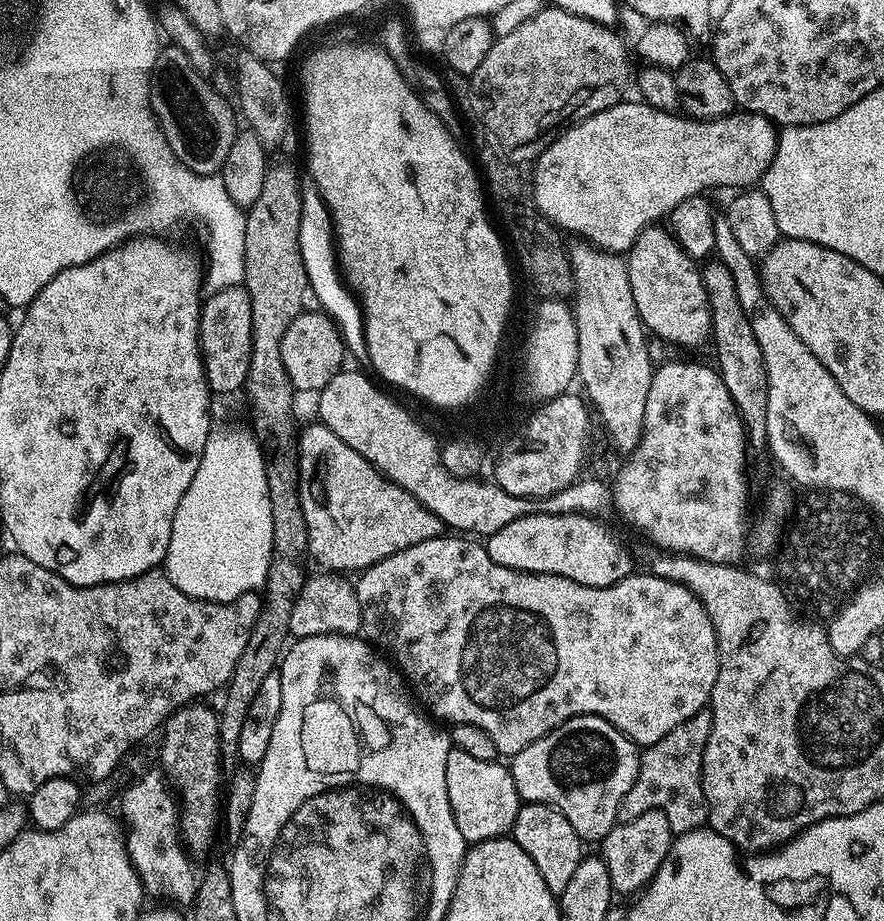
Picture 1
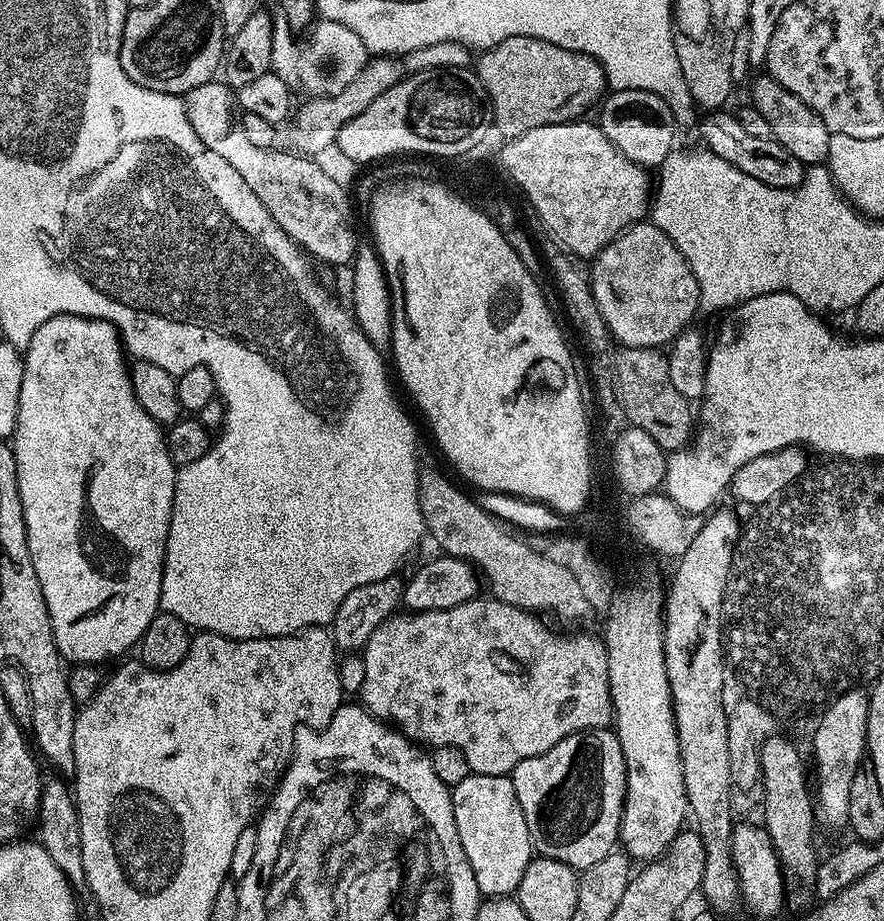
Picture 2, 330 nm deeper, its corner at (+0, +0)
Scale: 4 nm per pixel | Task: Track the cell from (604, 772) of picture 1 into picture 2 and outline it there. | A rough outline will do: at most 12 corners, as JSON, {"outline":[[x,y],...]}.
{"outline":[[615,731],[570,734],[510,775],[539,855],[583,870],[617,847]]}

